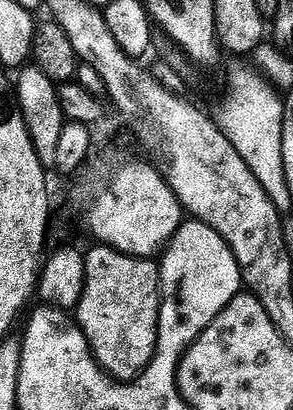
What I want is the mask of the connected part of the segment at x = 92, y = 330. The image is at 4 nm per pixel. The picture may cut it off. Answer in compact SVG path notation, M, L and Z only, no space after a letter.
M102 243L94 247L85 253L86 279L83 297L77 306L77 324L87 337L100 368L118 382L129 382L147 367L158 347L160 262L130 257Z

